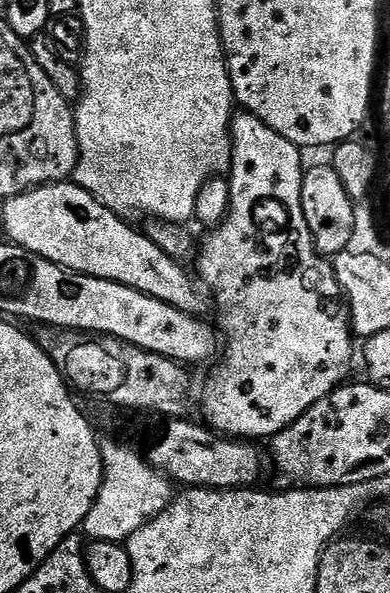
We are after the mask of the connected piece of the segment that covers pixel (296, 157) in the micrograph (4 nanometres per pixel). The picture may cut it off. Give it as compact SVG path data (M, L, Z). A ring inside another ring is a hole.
M249 113L235 114L234 121L230 125L230 140L234 146L228 172L230 210L227 211L225 219L211 230L214 232L203 241L202 245L200 243L196 251L196 259L198 257L196 275L210 287L210 294L216 304L216 315L218 311L219 324L217 323L217 326L224 336L222 364L211 375L208 375L205 392L200 400L200 411L202 409L203 417L201 418L205 426L217 431L219 435L243 441L259 441L258 439L270 441L285 427L291 427L299 417L308 413L308 409L312 409L316 401L328 397L335 389L347 382L346 374L349 373L350 362L354 359L356 336L350 322L350 304L346 302L346 296L342 294L342 286L334 272L334 264L329 258L320 254L312 233L308 229L308 221L304 221L304 209L302 208L303 152L292 141L288 141L288 137L280 137L276 129L264 125L264 121L260 121L255 115Z

